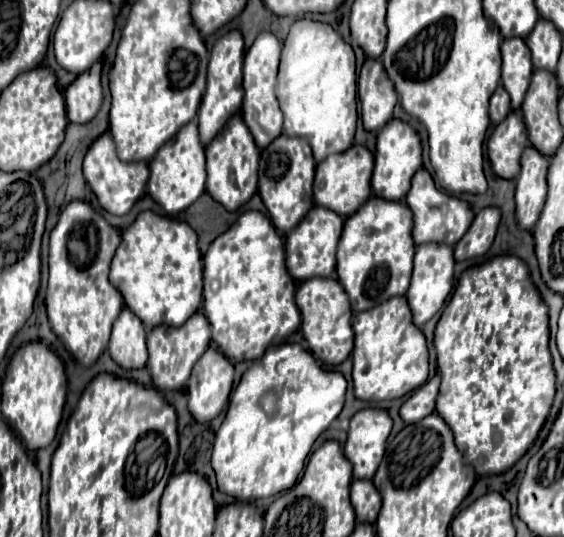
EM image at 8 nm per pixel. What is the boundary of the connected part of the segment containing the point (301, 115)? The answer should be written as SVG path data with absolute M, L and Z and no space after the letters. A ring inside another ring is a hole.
M310 18L292 22L282 46L276 94L284 114L282 132L310 142L316 162L352 146L358 122L354 50L330 24Z

